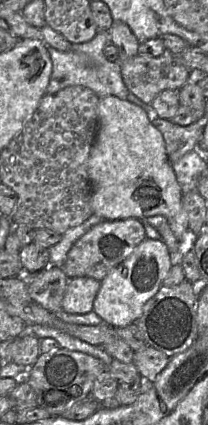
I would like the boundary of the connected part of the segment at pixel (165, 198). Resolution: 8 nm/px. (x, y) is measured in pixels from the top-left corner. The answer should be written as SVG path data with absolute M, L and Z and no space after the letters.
M105 96L103 98L100 98L98 103L98 130L87 163L87 173L91 186L91 207L93 214L100 216L104 219L104 221L116 221L128 218L136 218L141 220L144 218L161 215L166 218L172 232L179 242L183 234L187 230L189 230L187 213L184 210L182 203L183 194L181 191L181 187L177 181L175 172L172 168L172 164L167 156L163 136L161 132L149 120L146 111L140 106L130 102L129 100L122 100L116 96Z

